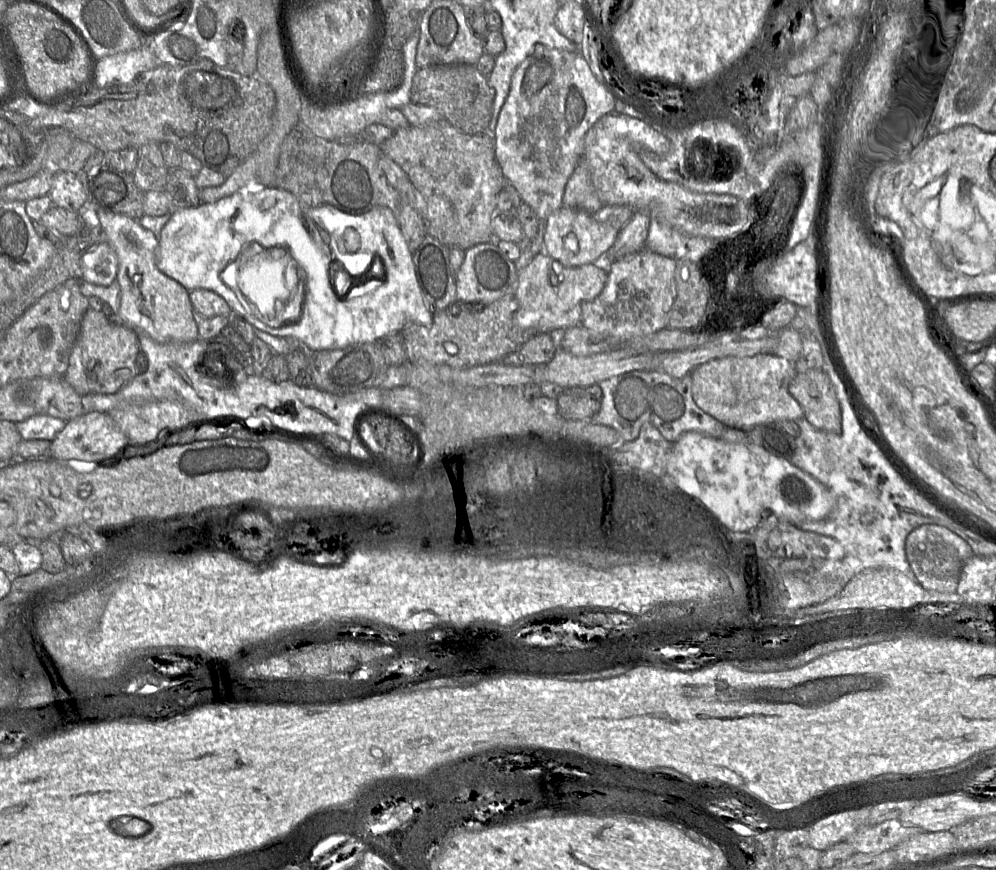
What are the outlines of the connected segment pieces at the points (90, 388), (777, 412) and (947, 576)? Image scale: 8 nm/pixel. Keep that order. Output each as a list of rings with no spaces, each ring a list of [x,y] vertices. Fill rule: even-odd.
[[[91,307],[83,315],[78,337],[70,351],[64,380],[80,395],[116,394],[137,376],[136,357],[141,347],[135,330],[108,319]]]
[[[774,354],[729,356],[711,360],[691,373],[696,404],[725,426],[742,431],[778,420],[797,421],[804,412],[788,387],[797,374],[795,362]]]
[[[924,524],[913,530],[906,539],[906,557],[918,583],[928,590],[956,592],[960,572],[966,561],[974,553],[970,545],[949,529]]]

